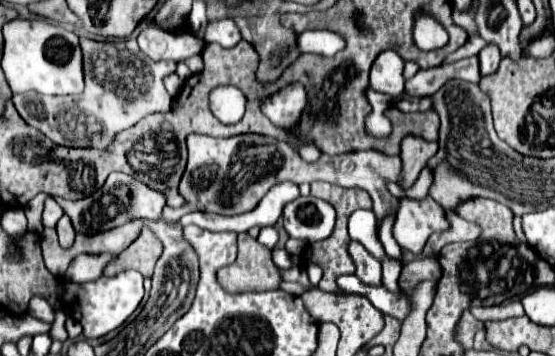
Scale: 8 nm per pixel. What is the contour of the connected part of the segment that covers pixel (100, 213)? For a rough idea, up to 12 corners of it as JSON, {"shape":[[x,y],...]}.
{"shape":[[110,173],[80,201],[56,197],[88,235],[138,217],[158,219],[164,193]]}

